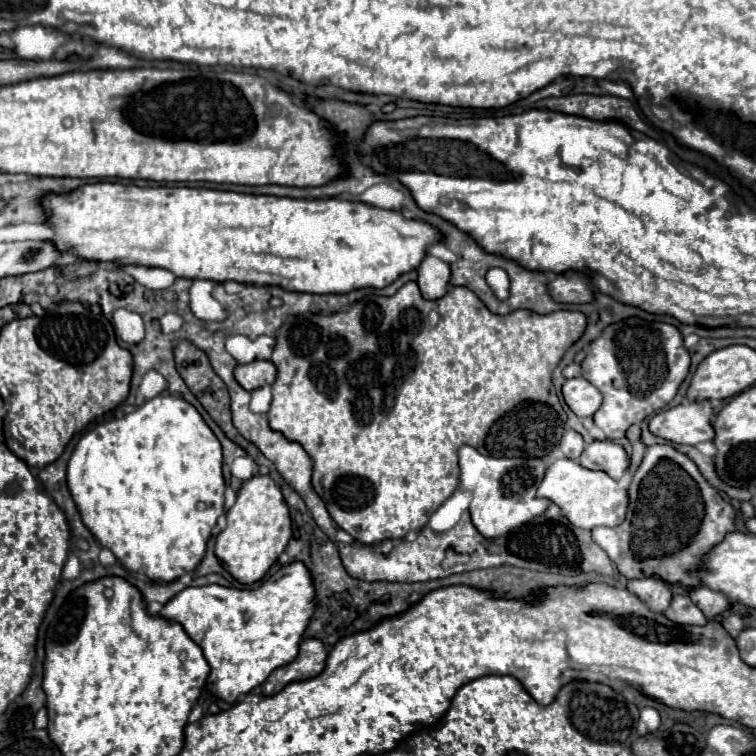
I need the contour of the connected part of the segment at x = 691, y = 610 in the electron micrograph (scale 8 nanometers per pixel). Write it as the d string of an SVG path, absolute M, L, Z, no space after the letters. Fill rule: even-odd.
M673 594L669 608L665 610L665 616L681 626L691 626L691 624L707 624L705 614L691 602L689 594Z

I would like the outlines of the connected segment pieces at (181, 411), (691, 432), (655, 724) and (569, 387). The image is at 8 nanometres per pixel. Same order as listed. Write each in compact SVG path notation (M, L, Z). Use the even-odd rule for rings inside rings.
M161 394L125 418L97 424L81 436L67 464L67 486L83 524L127 570L141 572L149 580L173 582L199 566L211 530L223 514L225 480L221 472L221 444L189 402L181 396Z
M707 400L703 402L683 402L675 408L655 414L649 422L649 432L675 444L699 444L713 440L715 432L711 428L713 410Z
M643 708L641 710L641 718L639 718L639 724L637 724L637 734L639 736L645 736L645 734L651 734L659 728L661 720L659 720L659 712L655 708Z
M573 378L573 380L565 380L563 384L563 400L579 418L585 418L585 416L593 416L599 410L603 396L585 378Z

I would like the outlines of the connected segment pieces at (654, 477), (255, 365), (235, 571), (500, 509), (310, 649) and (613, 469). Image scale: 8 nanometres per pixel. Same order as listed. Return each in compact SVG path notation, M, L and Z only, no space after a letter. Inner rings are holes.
M657 444L647 448L627 488L627 518L615 528L591 530L593 542L607 552L621 576L627 580L659 576L667 584L685 586L689 590L703 586L689 568L697 568L697 564L701 564L701 552L709 552L713 544L719 544L725 532L733 532L737 514L705 478L701 502L701 484L697 478L703 478L697 466L673 446Z
M255 360L251 364L243 364L235 368L235 380L247 392L269 386L275 382L275 378L277 378L277 368L273 362L267 362L267 360Z
M253 476L243 482L237 502L227 512L227 528L217 536L215 554L225 562L229 574L241 584L259 582L269 568L277 562L279 554L291 540L289 508L281 494L279 484L271 476Z
M473 446L459 448L459 490L471 494L469 514L473 526L487 540L495 540L497 536L505 536L513 528L533 520L543 514L549 506L549 500L535 498L535 490L543 480L547 460L541 458L491 458L479 454Z
M305 638L299 646L299 654L291 664L275 668L269 678L261 684L261 694L277 694L281 688L285 688L289 682L315 678L323 672L327 660L325 644L317 638Z
M597 440L597 442L591 442L585 446L585 450L579 458L579 464L583 468L601 470L601 472L613 476L613 480L621 480L621 476L629 468L629 458L627 458L623 446Z

